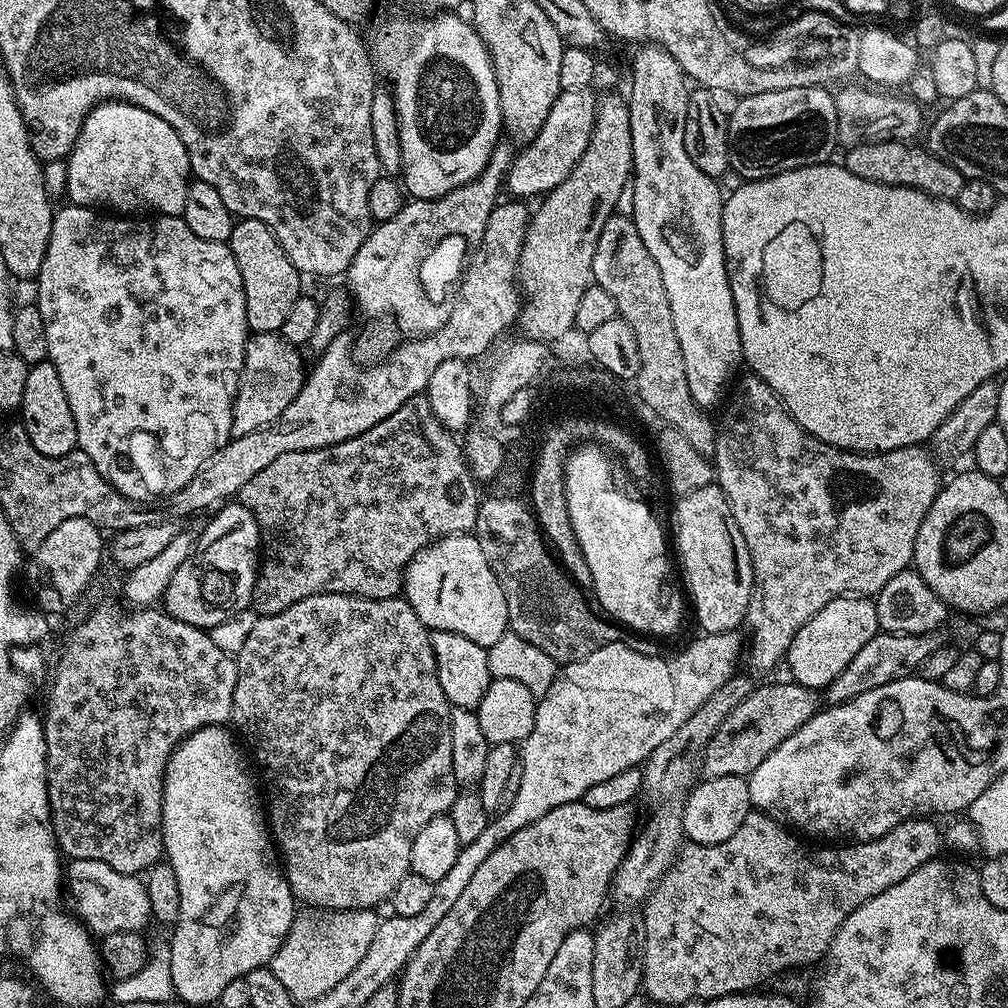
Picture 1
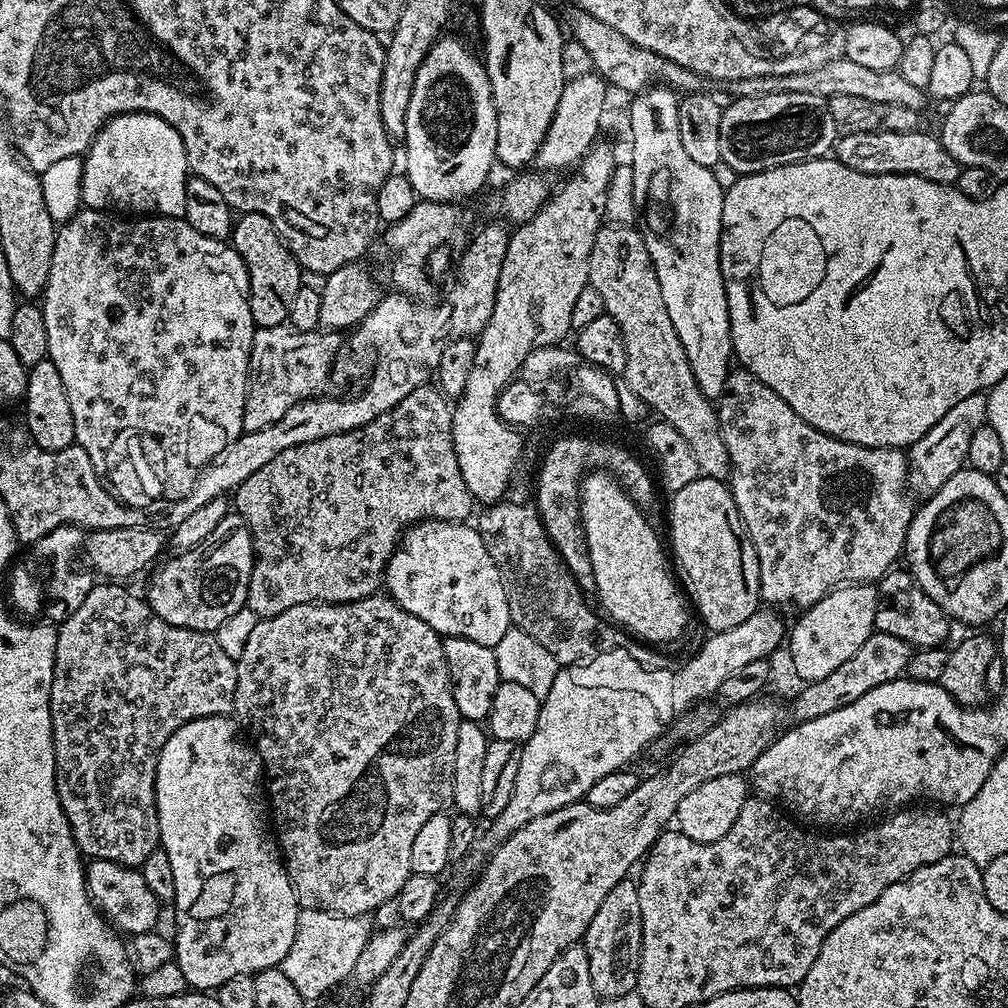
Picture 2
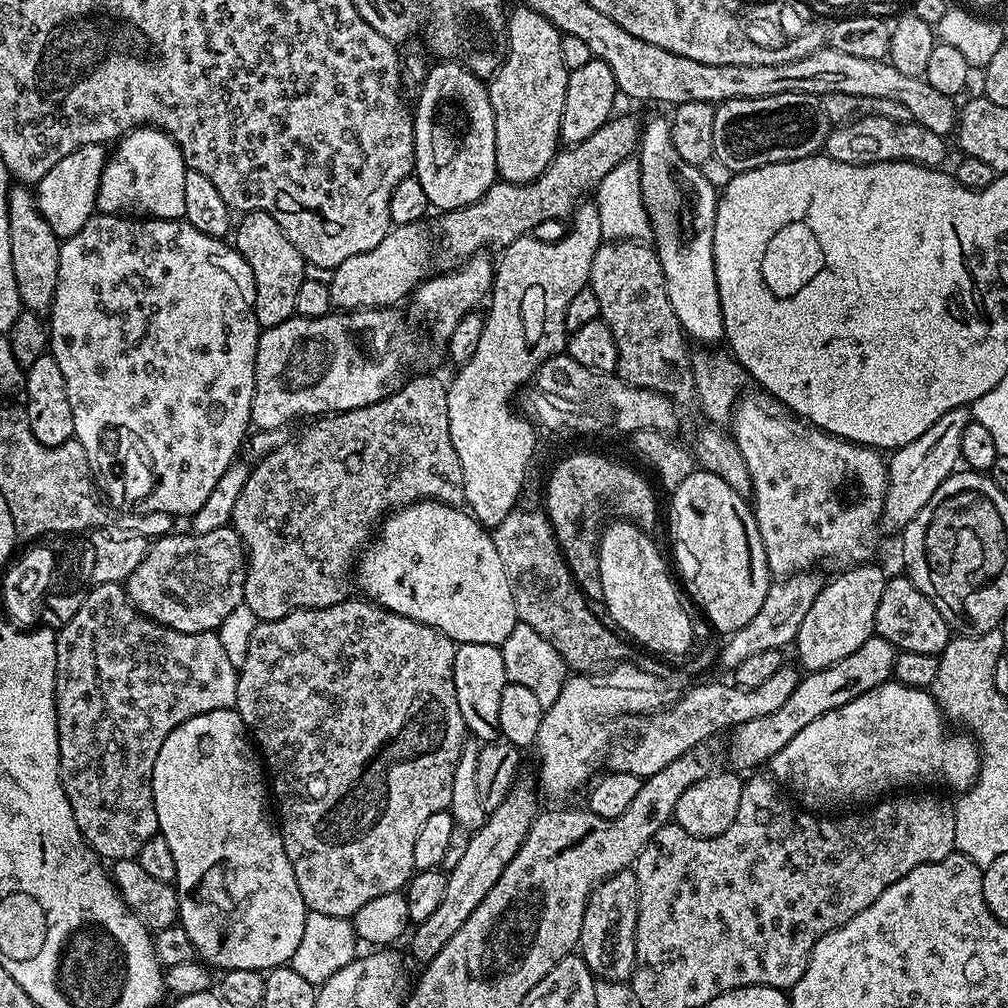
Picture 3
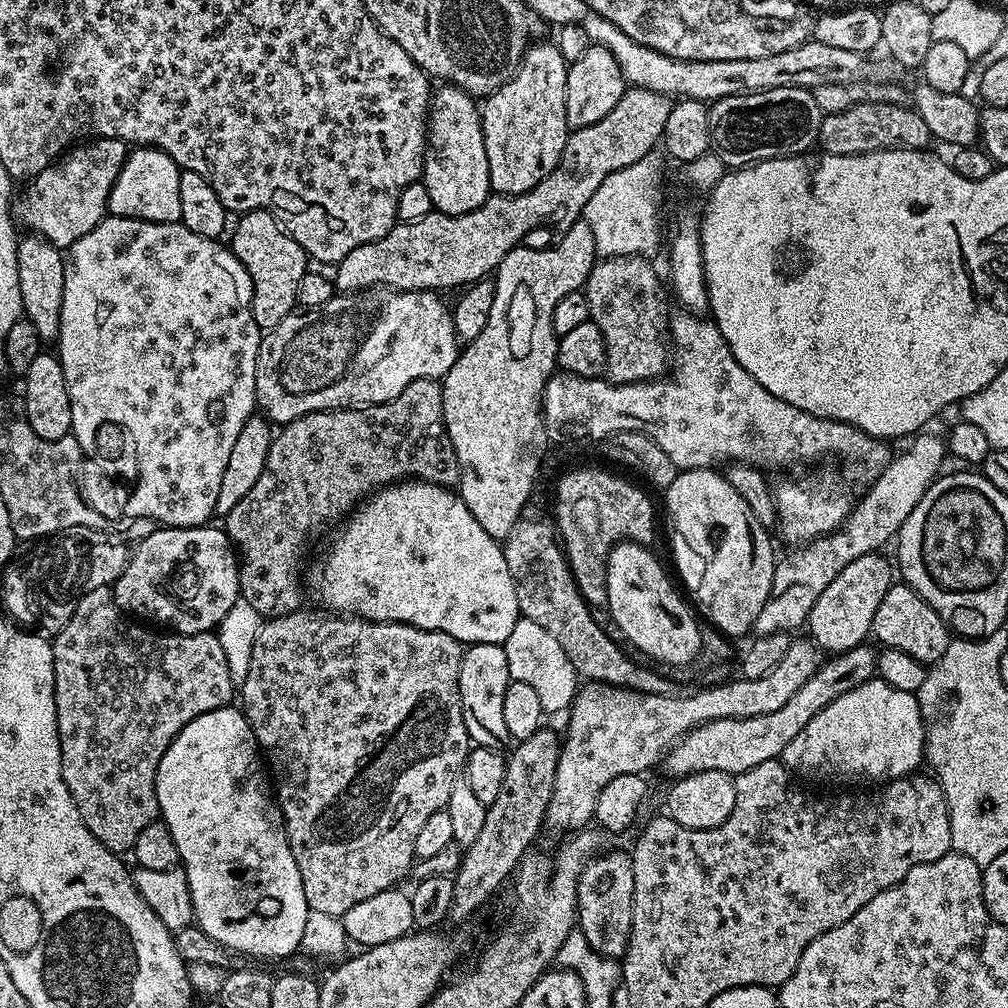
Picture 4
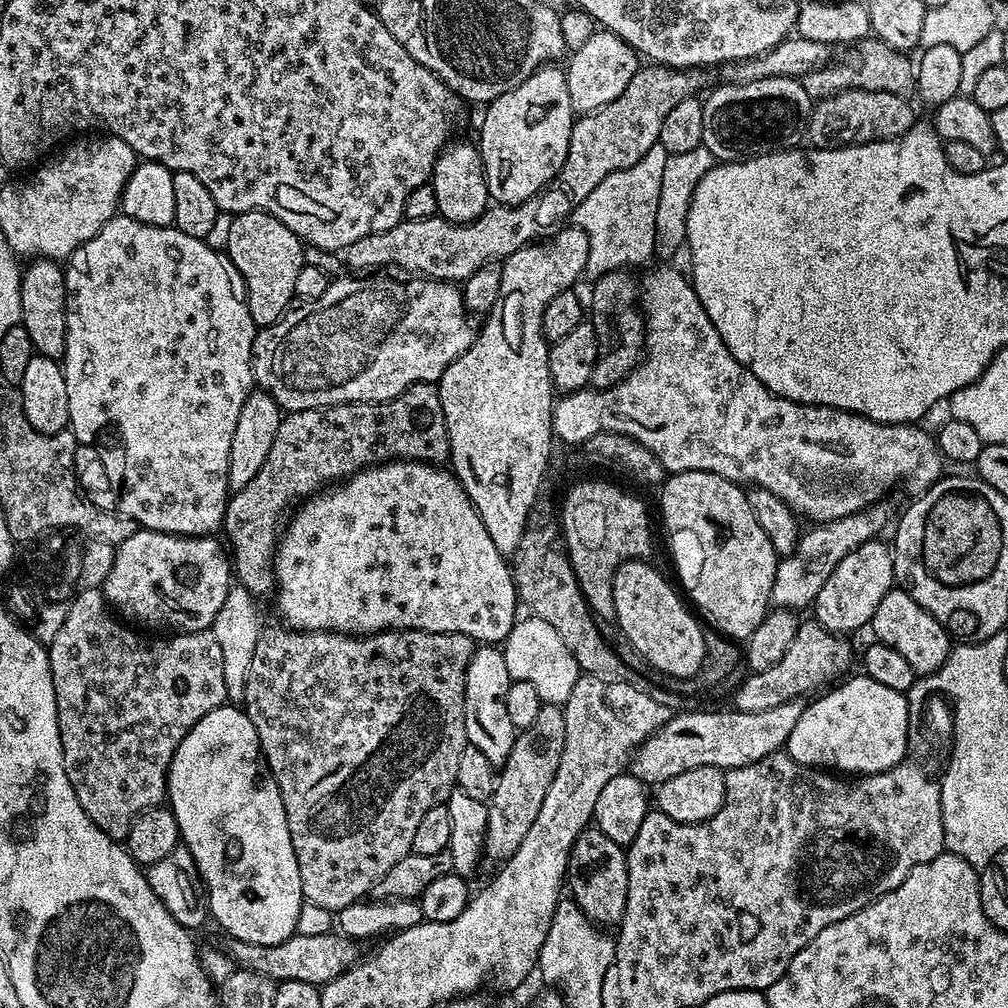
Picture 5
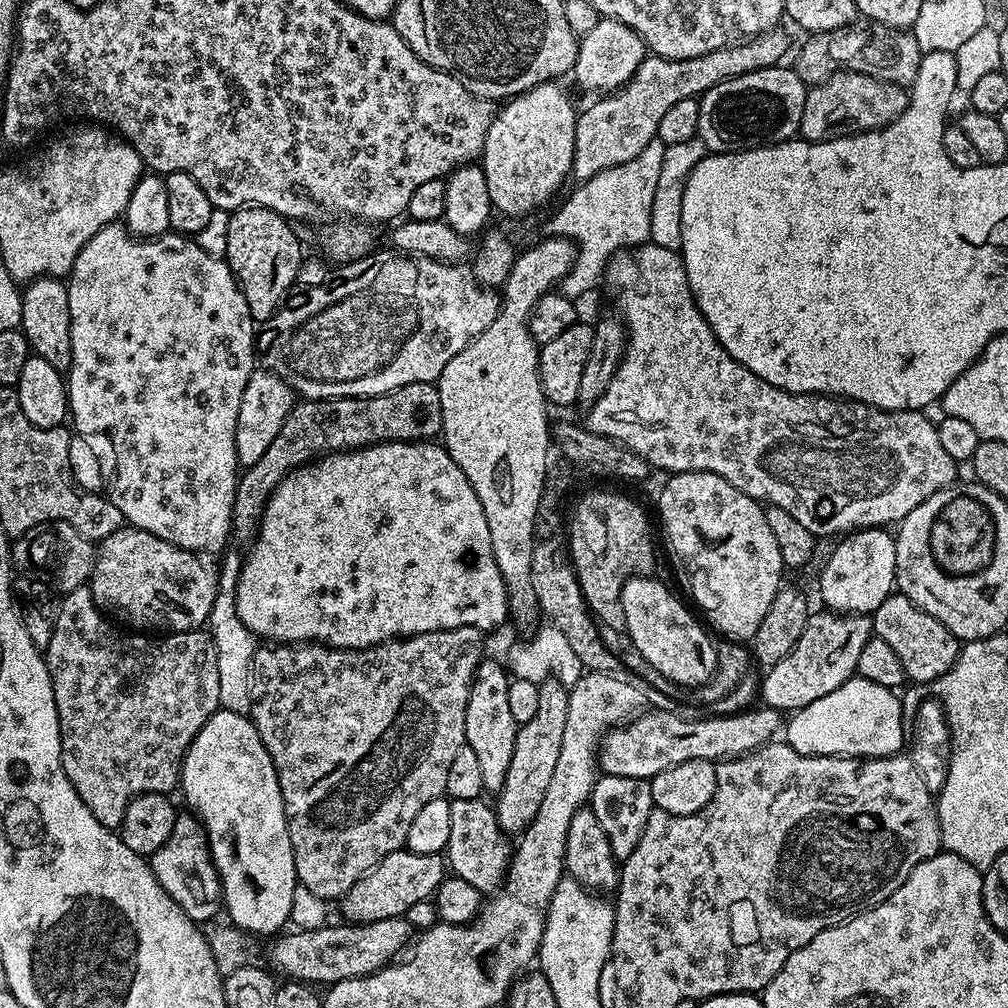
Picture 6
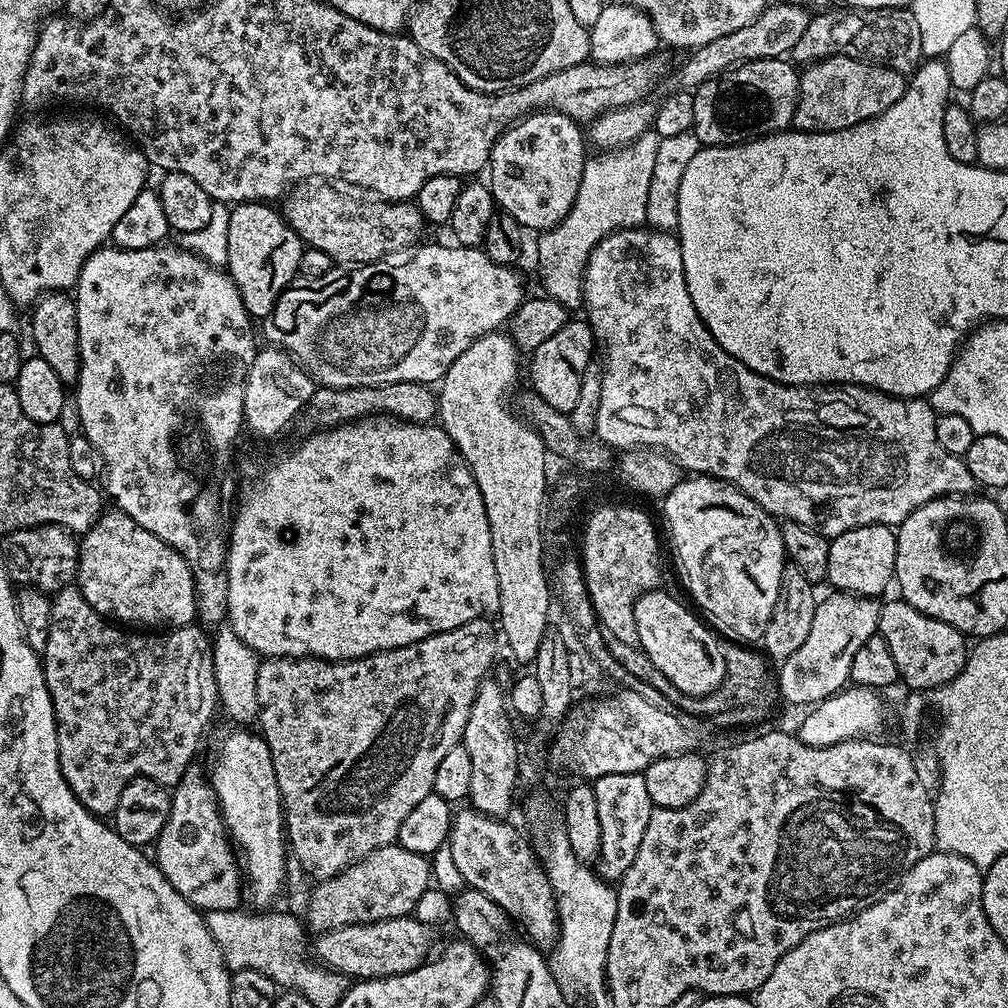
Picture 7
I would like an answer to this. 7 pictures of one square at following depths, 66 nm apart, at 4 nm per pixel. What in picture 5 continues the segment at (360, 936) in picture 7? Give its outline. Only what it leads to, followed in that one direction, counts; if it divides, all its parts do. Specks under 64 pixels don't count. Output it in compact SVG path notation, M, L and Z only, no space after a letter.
M332 930L309 936L297 934L286 938L286 942L280 942L274 946L247 944L233 936L228 936L225 941L225 944L222 944L222 951L231 958L237 969L262 974L277 982L289 980L323 986L341 976L348 968L355 966L362 956L361 945L357 941Z

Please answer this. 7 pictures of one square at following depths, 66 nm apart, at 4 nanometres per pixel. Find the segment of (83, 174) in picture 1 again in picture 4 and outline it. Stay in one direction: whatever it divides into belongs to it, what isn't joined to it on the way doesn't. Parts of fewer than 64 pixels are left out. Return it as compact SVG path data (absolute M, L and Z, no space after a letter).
M136 146L124 159L118 178L112 184L108 199L108 212L155 224L178 224L182 214L182 201L178 199L181 169L161 148Z

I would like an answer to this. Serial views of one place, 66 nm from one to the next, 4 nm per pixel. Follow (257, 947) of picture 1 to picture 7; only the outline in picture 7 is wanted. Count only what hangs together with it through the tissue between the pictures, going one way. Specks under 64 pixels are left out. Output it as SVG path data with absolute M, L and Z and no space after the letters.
M232 730L216 748L210 783L220 803L220 817L233 845L244 851L242 872L246 877L246 900L253 909L273 907L276 895L285 891L286 825L280 802L278 778L264 737L252 730Z

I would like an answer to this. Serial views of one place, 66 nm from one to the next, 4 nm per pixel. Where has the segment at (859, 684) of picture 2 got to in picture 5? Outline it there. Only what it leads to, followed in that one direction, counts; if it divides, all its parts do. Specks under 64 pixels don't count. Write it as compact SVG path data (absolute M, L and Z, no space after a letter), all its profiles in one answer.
M791 700L788 704L774 706L770 710L757 712L682 712L669 720L646 743L636 749L630 765L631 775L642 783L655 786L698 766L714 766L721 770L746 766L758 762L770 754L781 751L790 738L790 730L802 718L805 701Z

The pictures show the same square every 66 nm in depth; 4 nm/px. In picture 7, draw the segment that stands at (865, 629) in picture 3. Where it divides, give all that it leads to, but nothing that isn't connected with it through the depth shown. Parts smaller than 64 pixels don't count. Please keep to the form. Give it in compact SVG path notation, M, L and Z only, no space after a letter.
M867 524L830 540L828 563L829 585L837 592L849 592L852 596L879 597L887 584L893 583L896 574L896 532L887 524Z

